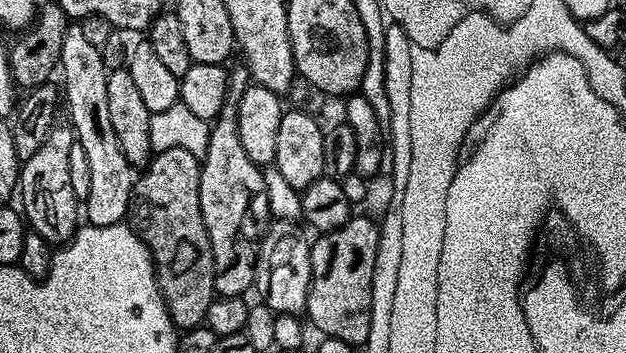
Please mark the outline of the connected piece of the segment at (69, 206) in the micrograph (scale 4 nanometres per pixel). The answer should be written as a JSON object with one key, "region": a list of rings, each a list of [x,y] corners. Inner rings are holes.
{"region":[[[56,124],[42,142],[40,149],[20,166],[18,184],[19,198],[21,197],[23,205],[22,214],[28,226],[52,245],[68,242],[78,228],[78,217],[81,217],[79,200],[73,193],[70,180],[69,153],[72,151],[73,143],[74,131],[70,124]]]}

